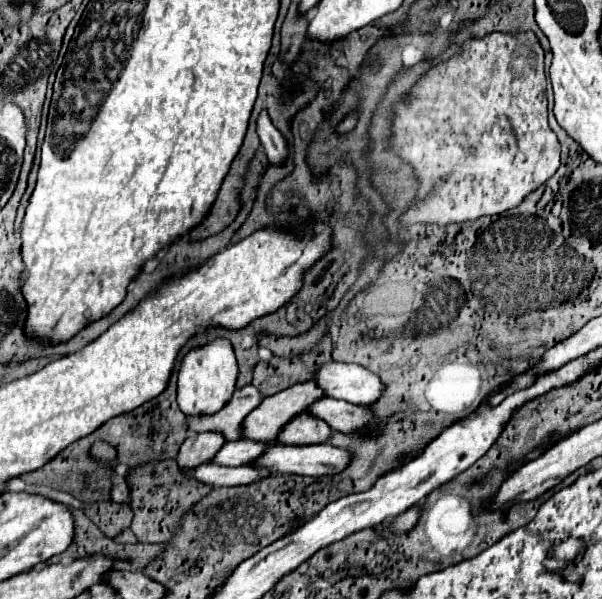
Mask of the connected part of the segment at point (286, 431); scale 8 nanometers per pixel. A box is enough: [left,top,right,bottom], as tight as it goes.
[278,412,332,444]

